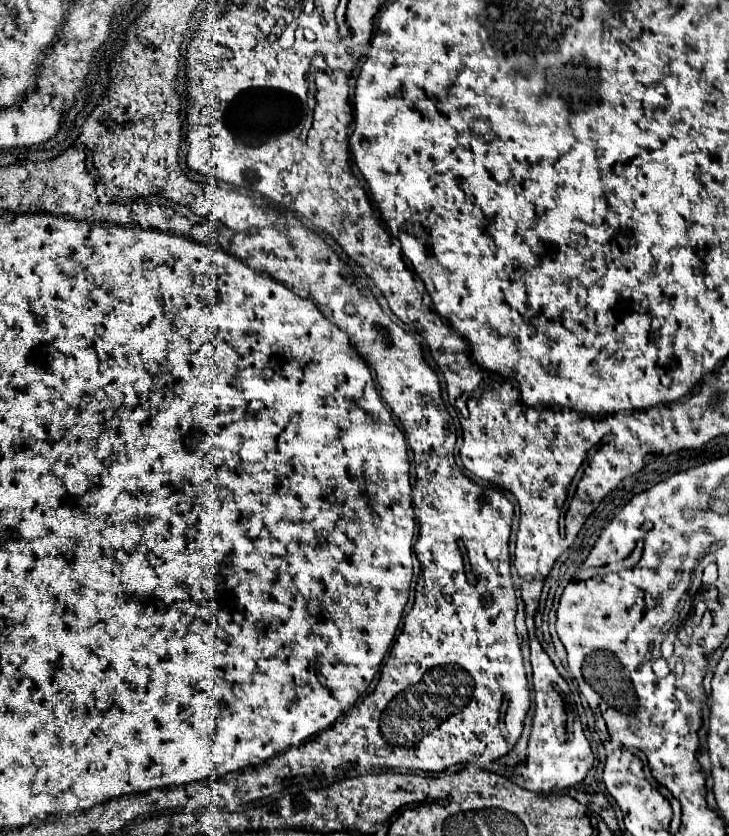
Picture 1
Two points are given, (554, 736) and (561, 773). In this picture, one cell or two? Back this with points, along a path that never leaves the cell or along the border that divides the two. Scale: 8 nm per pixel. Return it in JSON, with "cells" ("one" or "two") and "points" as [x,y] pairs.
{"cells":"one","points":[[556,748],[566,754]]}

